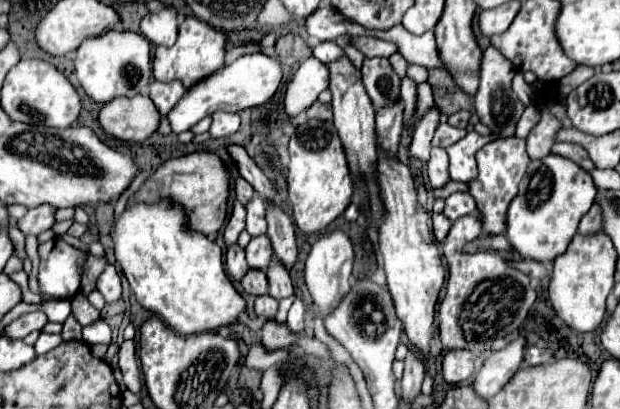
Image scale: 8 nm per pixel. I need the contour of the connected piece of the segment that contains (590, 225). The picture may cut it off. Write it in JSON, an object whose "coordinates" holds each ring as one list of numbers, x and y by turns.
{"coordinates":[[595,203,589,213,583,217,583,221,579,223,579,233,581,235,595,235,603,231,603,211,601,207]]}

